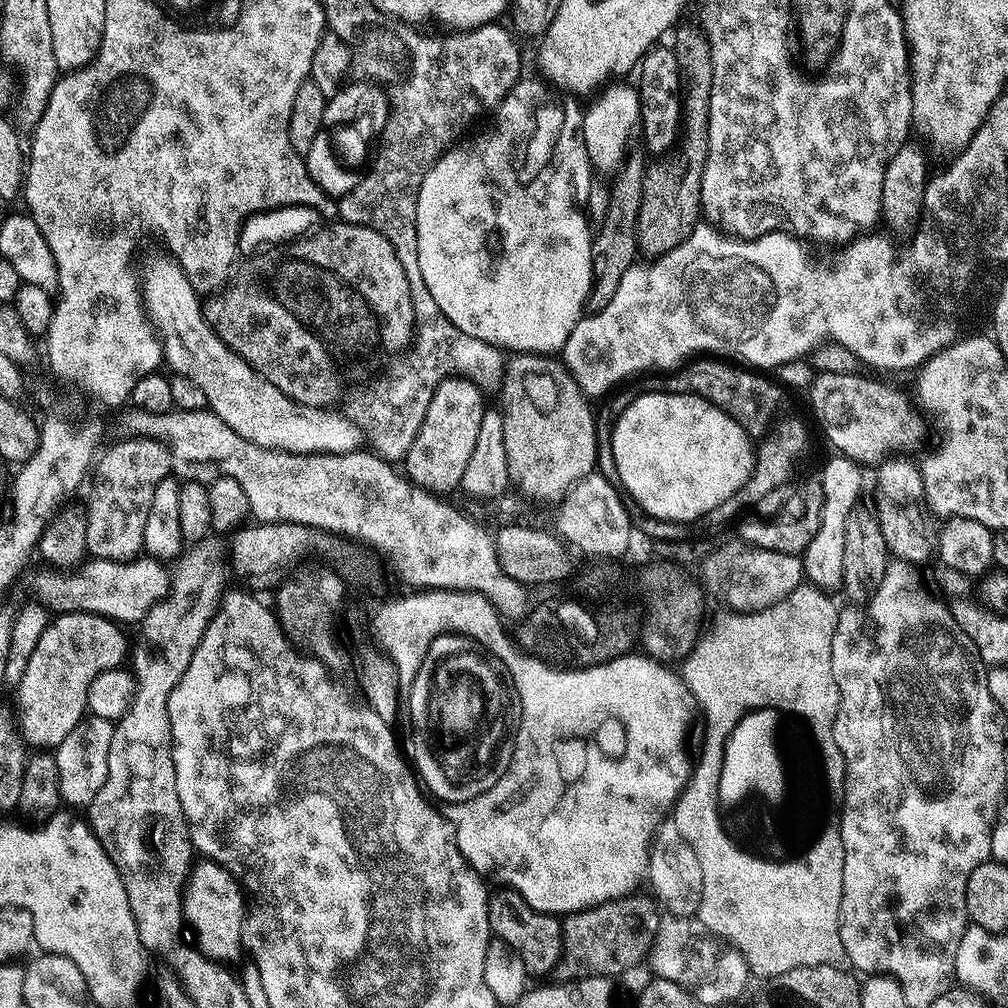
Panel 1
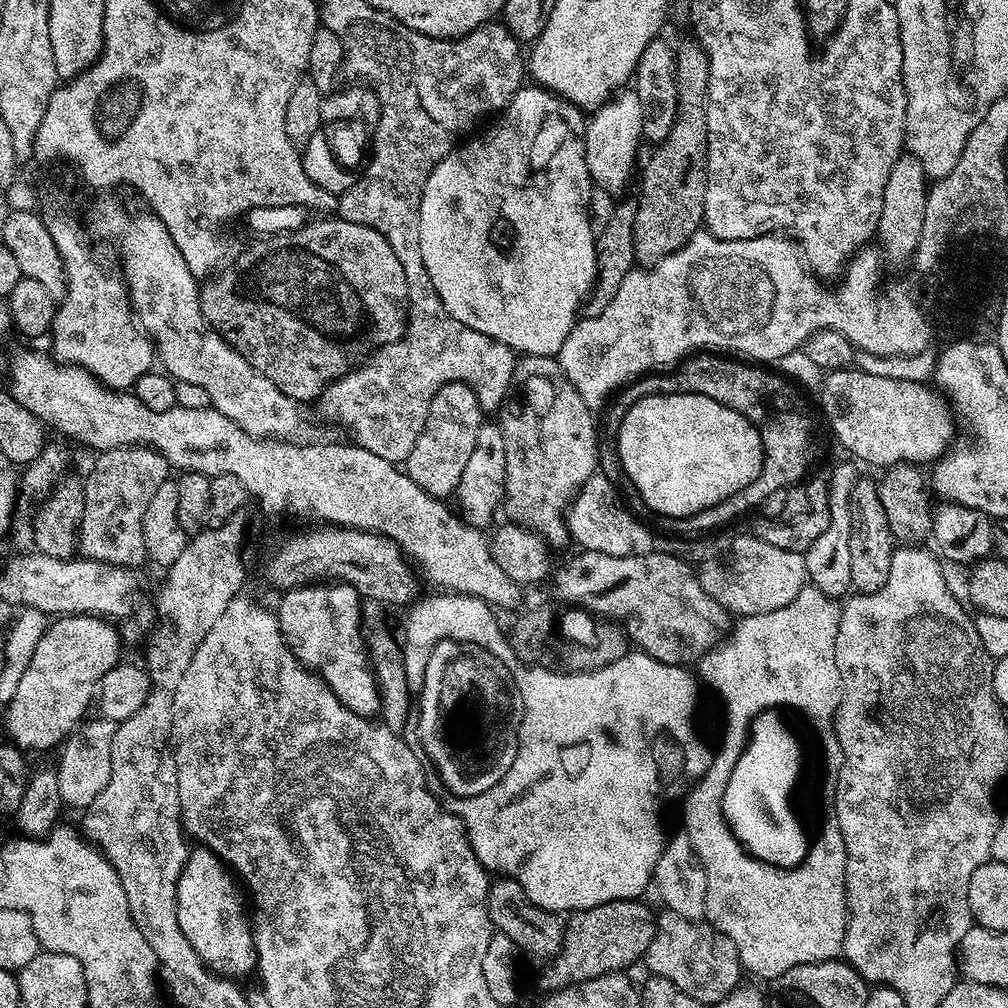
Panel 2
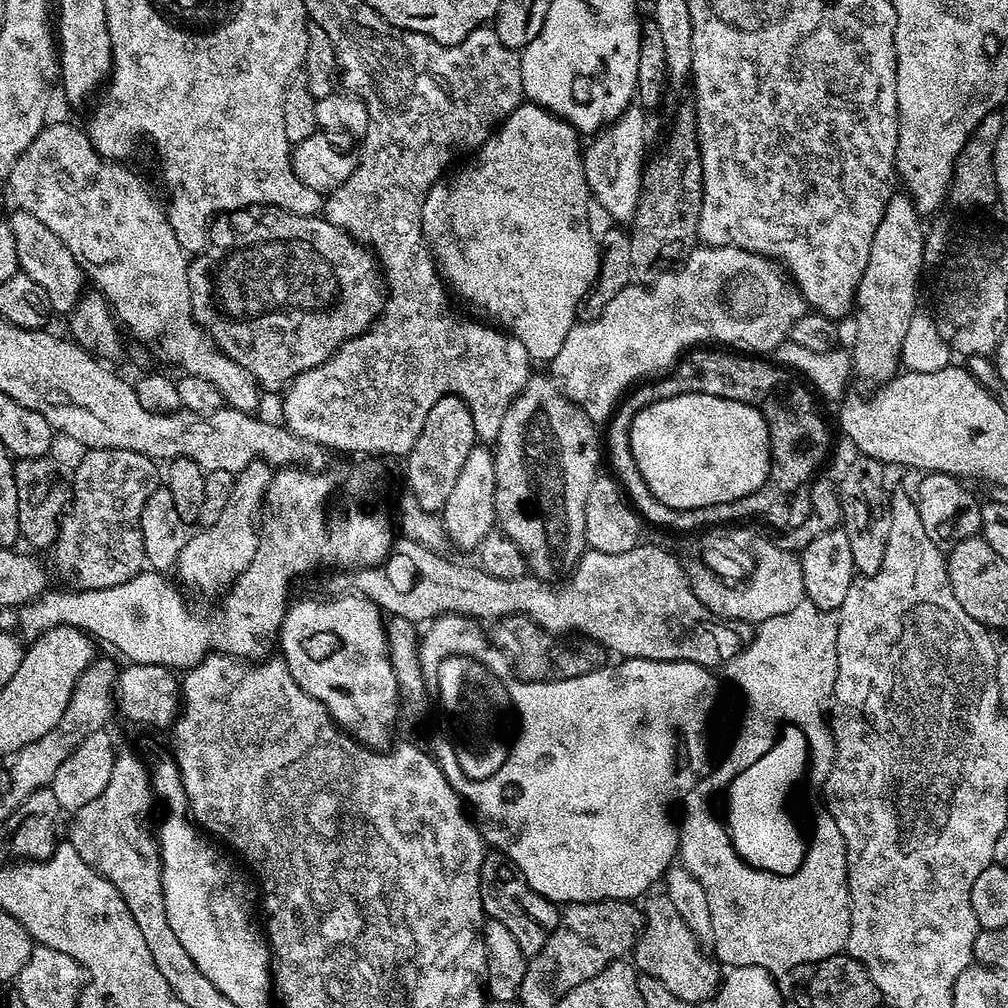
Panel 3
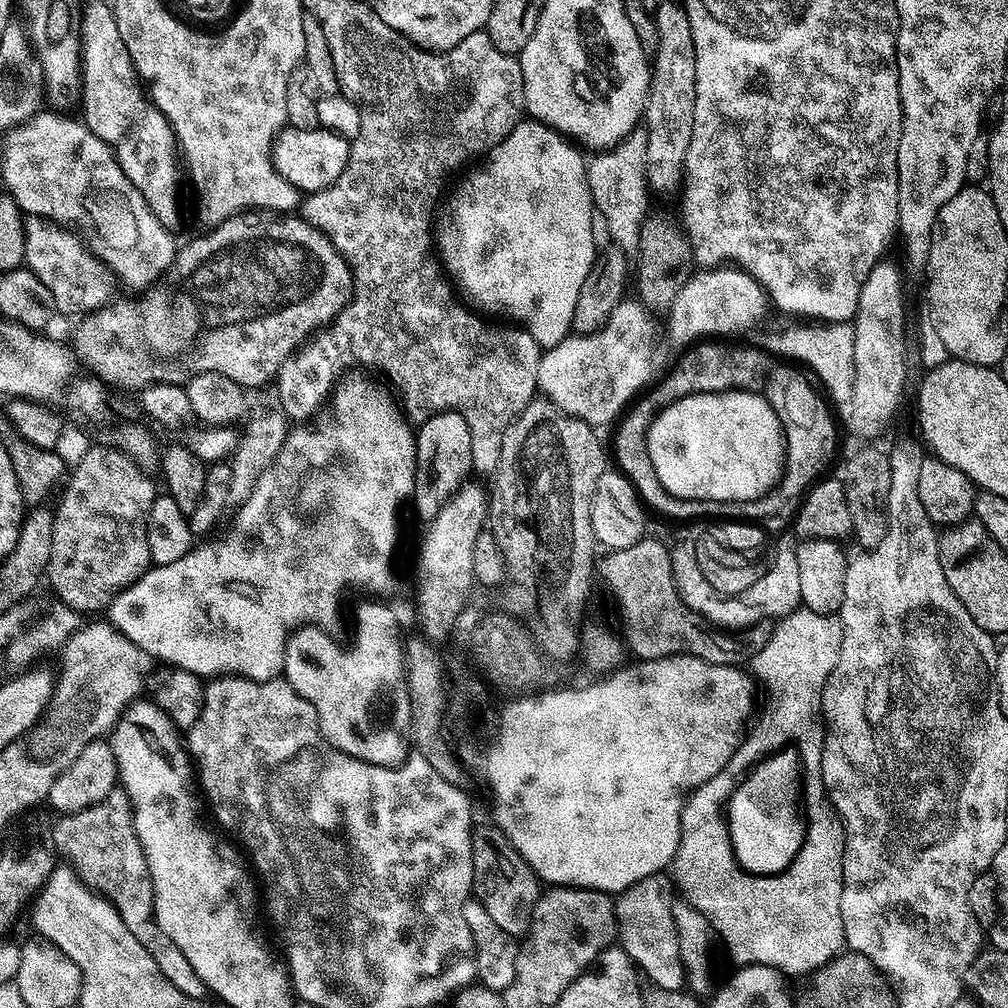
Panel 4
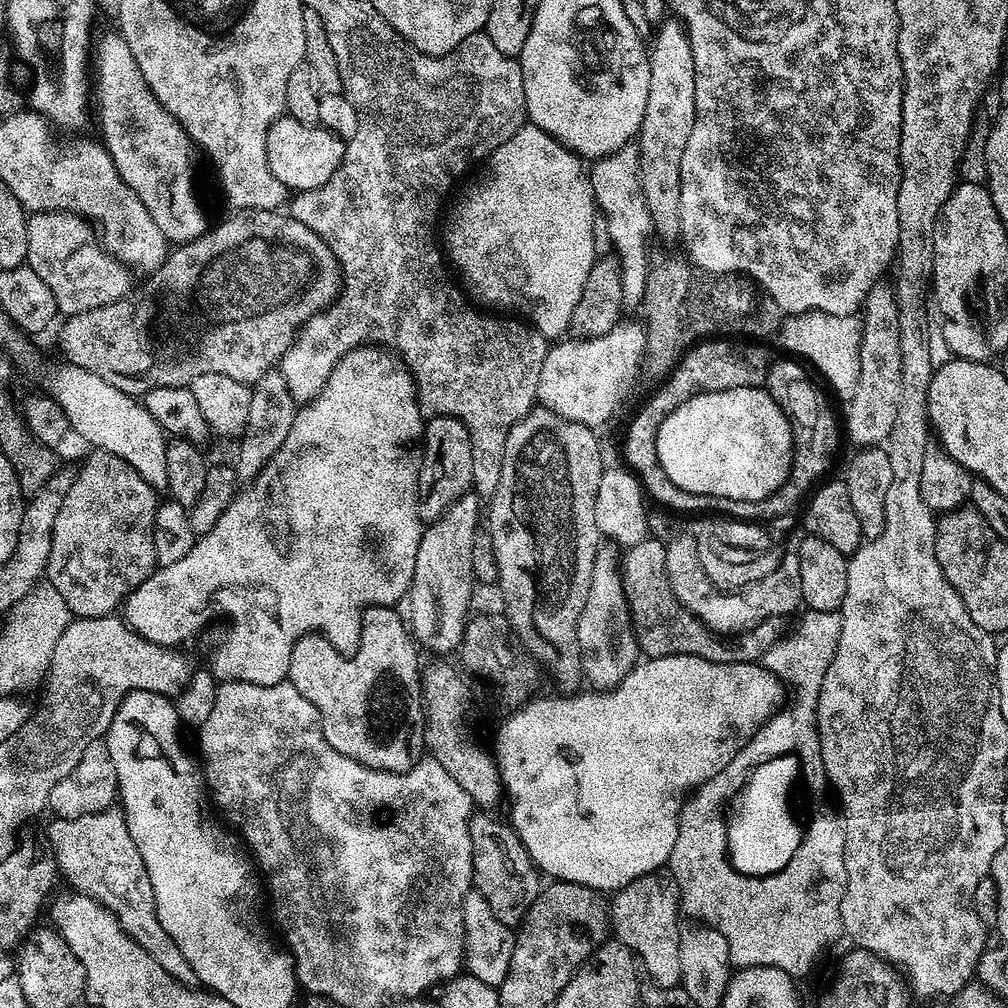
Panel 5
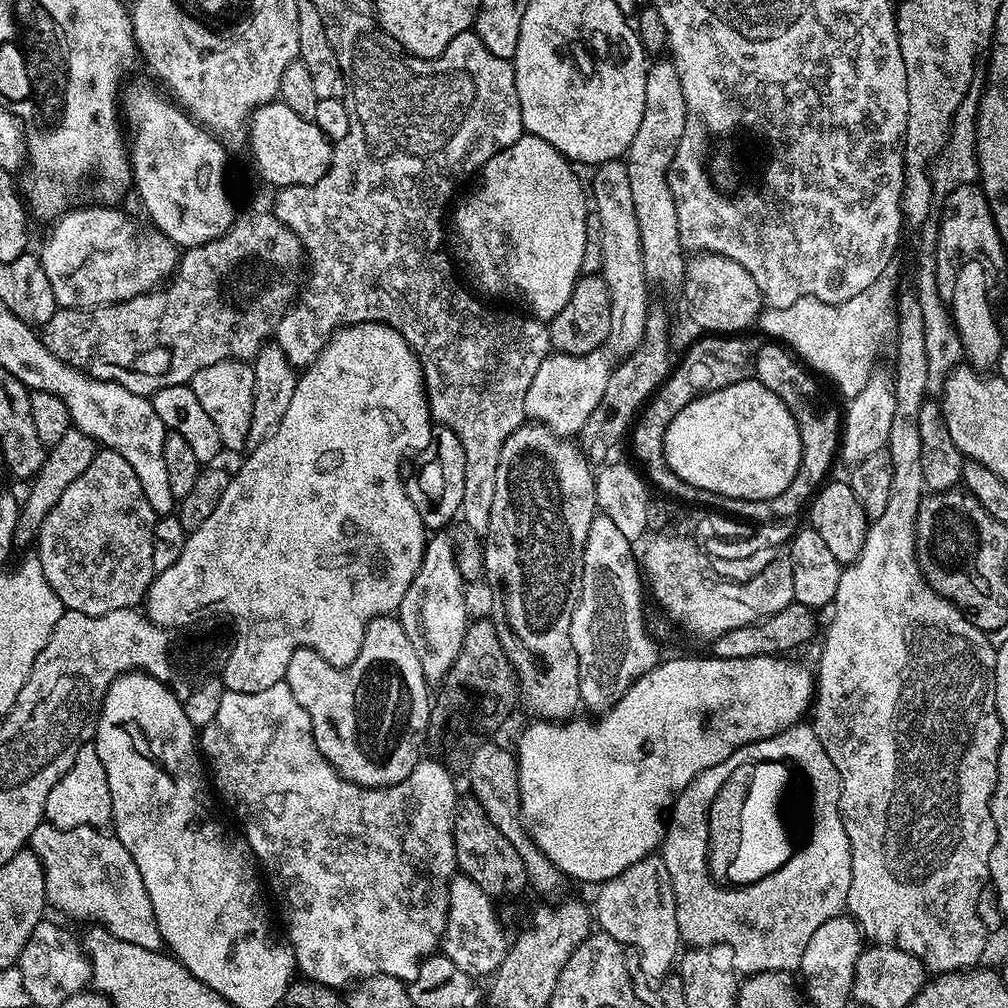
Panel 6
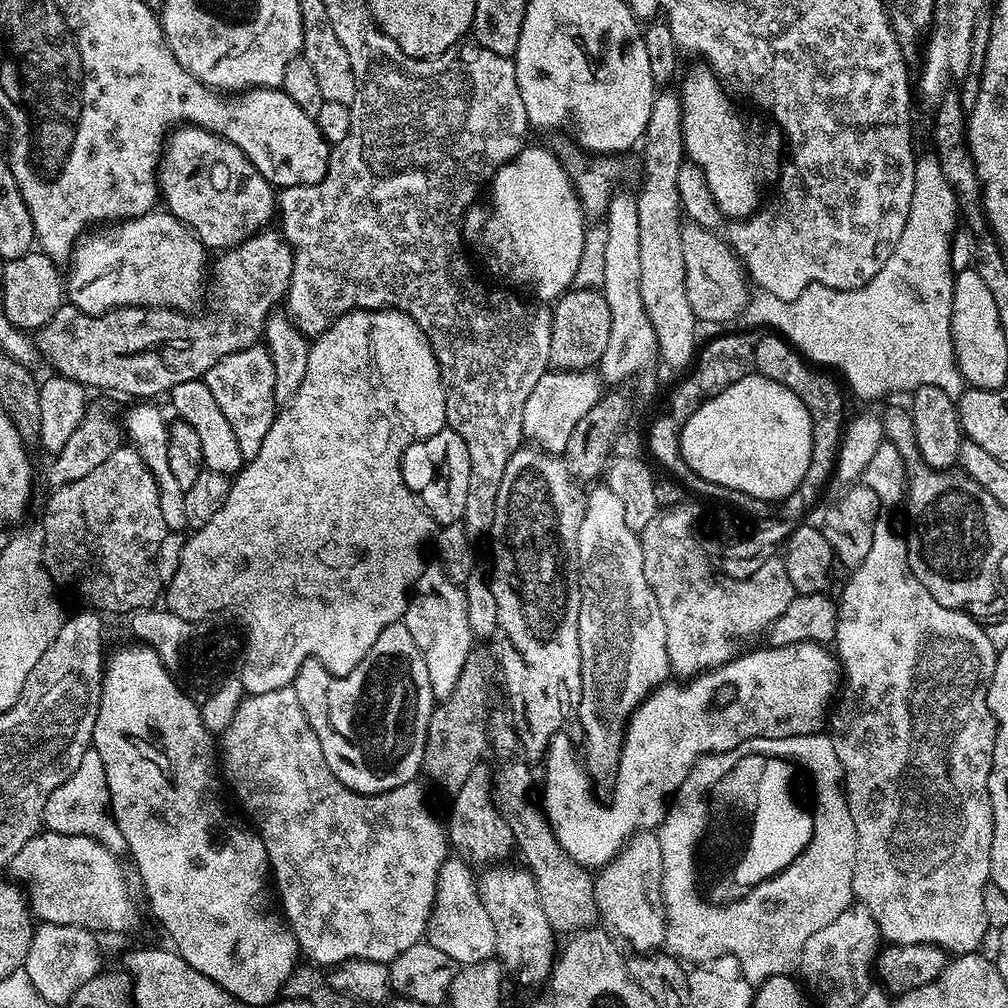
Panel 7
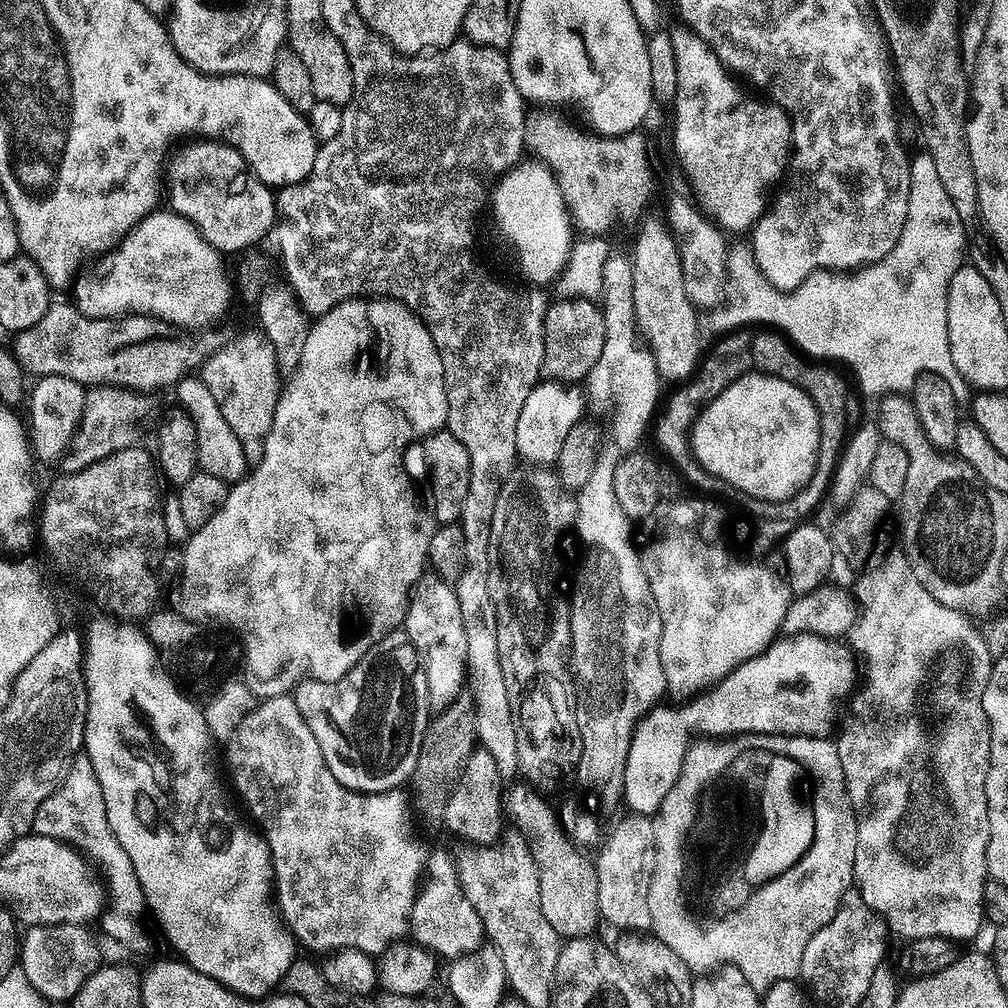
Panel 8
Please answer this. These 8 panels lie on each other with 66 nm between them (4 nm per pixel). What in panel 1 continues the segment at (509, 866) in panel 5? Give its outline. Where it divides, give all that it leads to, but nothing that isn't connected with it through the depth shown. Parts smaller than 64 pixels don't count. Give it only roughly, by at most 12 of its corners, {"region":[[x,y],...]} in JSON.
{"region":[[515,894],[493,895],[488,923],[529,977],[564,952],[562,920]]}

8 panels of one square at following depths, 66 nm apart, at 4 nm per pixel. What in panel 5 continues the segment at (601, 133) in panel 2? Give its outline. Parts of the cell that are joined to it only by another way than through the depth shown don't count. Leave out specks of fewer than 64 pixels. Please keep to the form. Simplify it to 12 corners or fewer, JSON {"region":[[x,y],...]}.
{"region":[[640,150],[591,165],[592,193],[620,262],[625,305],[644,298],[652,219]]}

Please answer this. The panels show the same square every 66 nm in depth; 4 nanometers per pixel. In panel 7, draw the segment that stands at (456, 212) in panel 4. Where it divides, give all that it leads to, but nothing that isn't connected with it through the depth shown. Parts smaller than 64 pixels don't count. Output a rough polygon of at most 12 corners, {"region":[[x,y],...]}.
{"region":[[525,146],[490,181],[480,244],[555,302],[586,217],[565,167]]}

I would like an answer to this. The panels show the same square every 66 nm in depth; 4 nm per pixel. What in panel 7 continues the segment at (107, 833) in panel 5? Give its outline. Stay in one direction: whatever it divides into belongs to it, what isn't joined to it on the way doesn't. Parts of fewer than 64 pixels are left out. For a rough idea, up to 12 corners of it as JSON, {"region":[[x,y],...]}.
{"region":[[41,831],[10,872],[37,921],[128,932],[136,904],[93,837]]}

